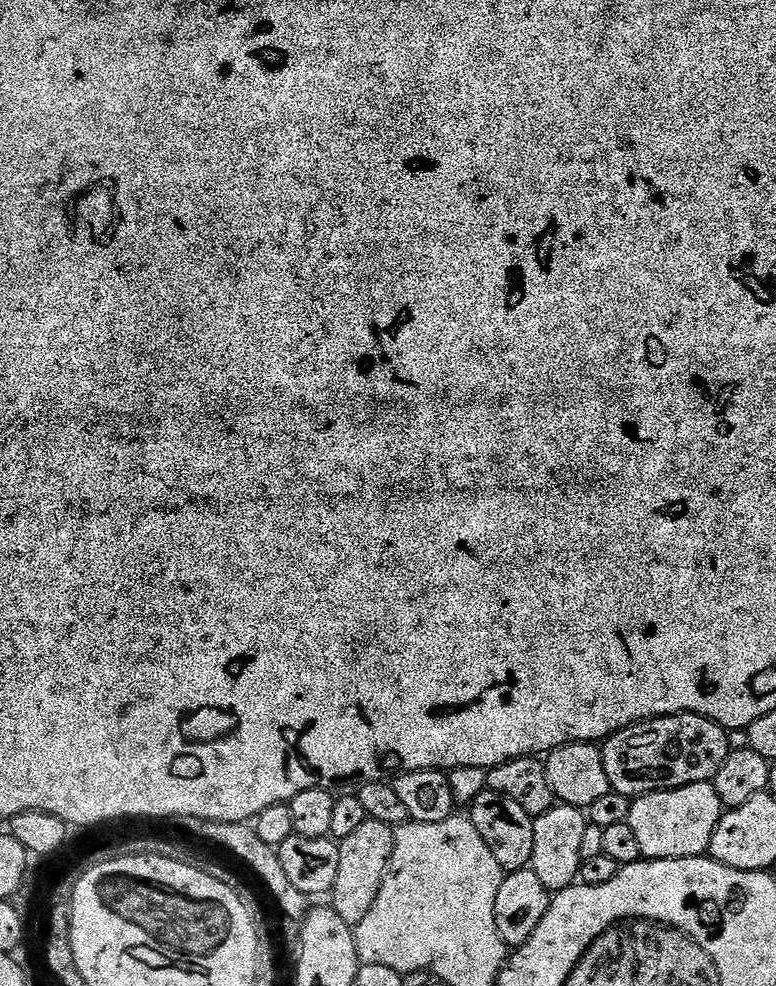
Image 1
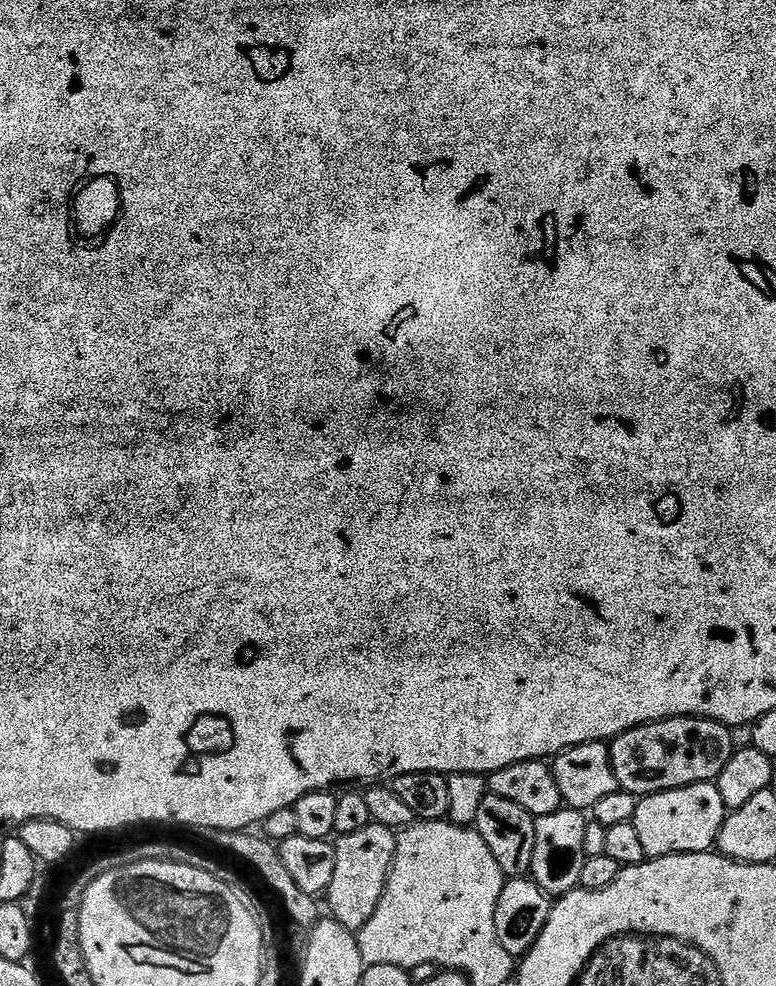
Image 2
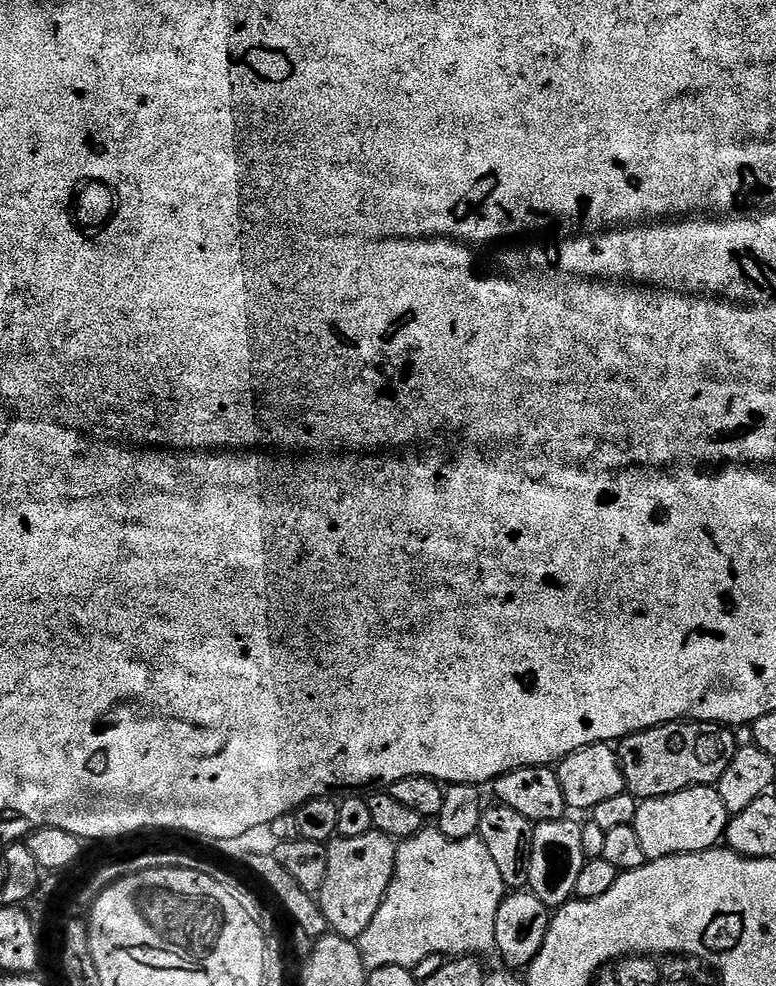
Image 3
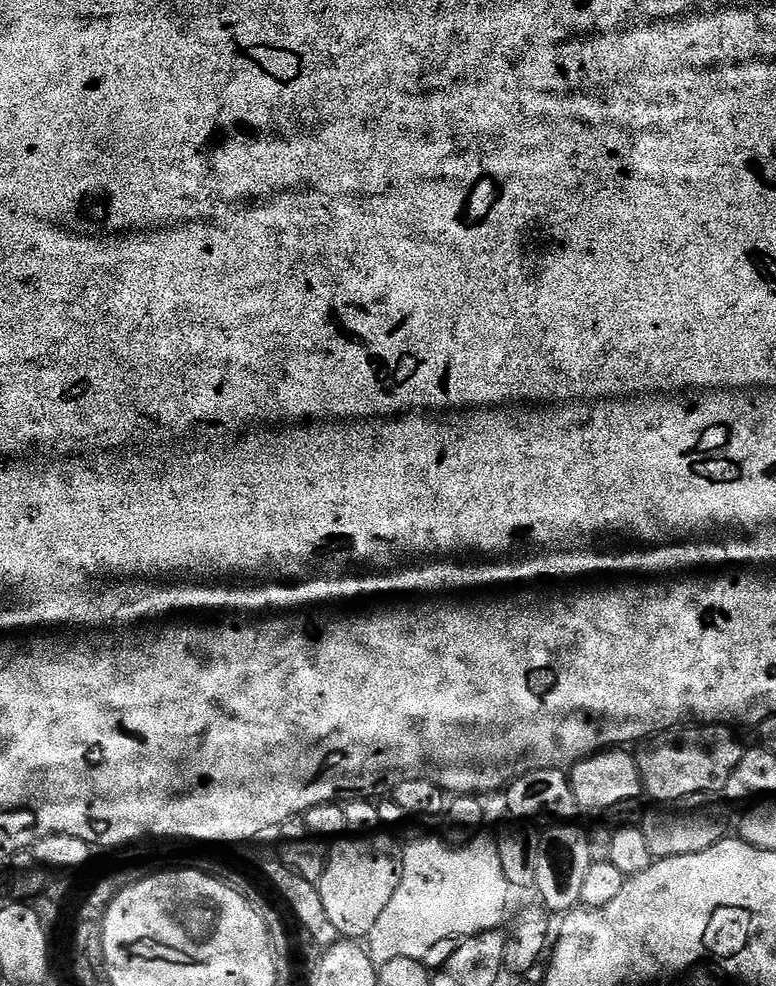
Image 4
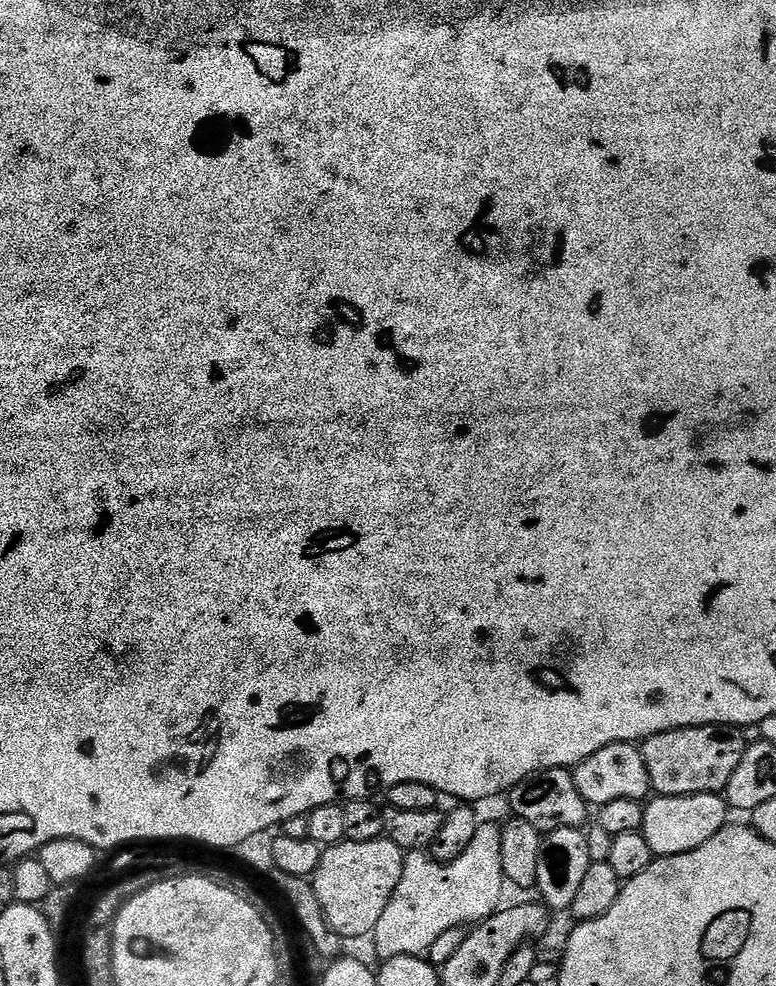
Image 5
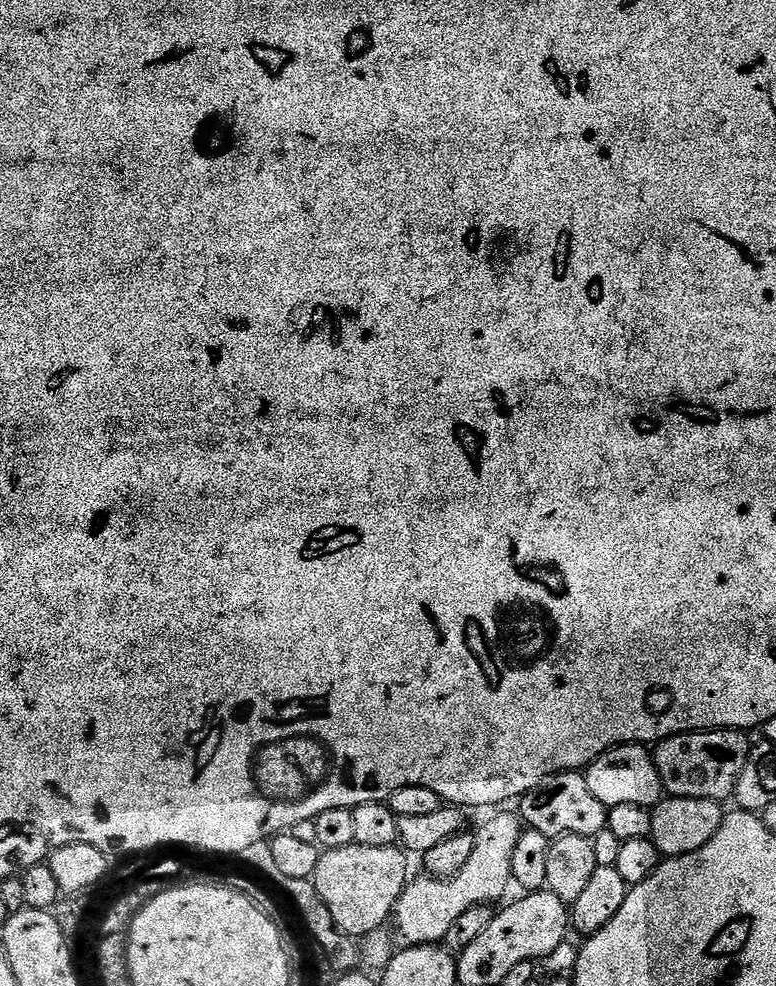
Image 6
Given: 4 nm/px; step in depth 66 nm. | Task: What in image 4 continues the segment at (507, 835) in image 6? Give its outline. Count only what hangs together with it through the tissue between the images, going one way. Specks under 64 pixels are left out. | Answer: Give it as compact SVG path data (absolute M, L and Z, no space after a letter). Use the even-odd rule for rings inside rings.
M480 835L459 846L449 846L440 838L403 845L398 890L366 938L366 951L373 964L394 962L394 958L423 961L426 950L438 942L459 942L501 927L504 895L510 892L510 885L502 874L495 839Z

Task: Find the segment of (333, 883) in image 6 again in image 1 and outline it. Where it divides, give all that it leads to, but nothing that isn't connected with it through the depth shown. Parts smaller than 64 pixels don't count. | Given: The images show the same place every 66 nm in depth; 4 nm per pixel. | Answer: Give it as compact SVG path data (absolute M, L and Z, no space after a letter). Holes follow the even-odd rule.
M369 819L362 822L361 828L350 834L350 838L339 841L338 878L334 878L330 906L338 918L342 918L342 922L355 926L362 922L362 918L366 918L366 914L370 914L374 898L378 898L378 890L382 890L395 837L393 825Z

